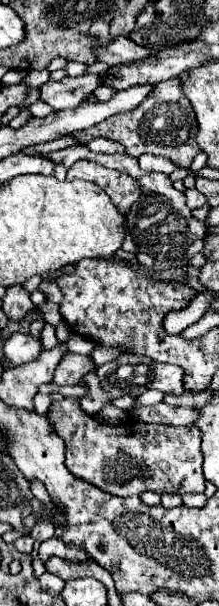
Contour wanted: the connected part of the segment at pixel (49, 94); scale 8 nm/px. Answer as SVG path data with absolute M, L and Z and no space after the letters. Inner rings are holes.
M83 74L77 78L63 78L59 82L49 80L39 88L41 100L53 106L55 110L61 108L77 108L97 86L101 84L101 74Z

